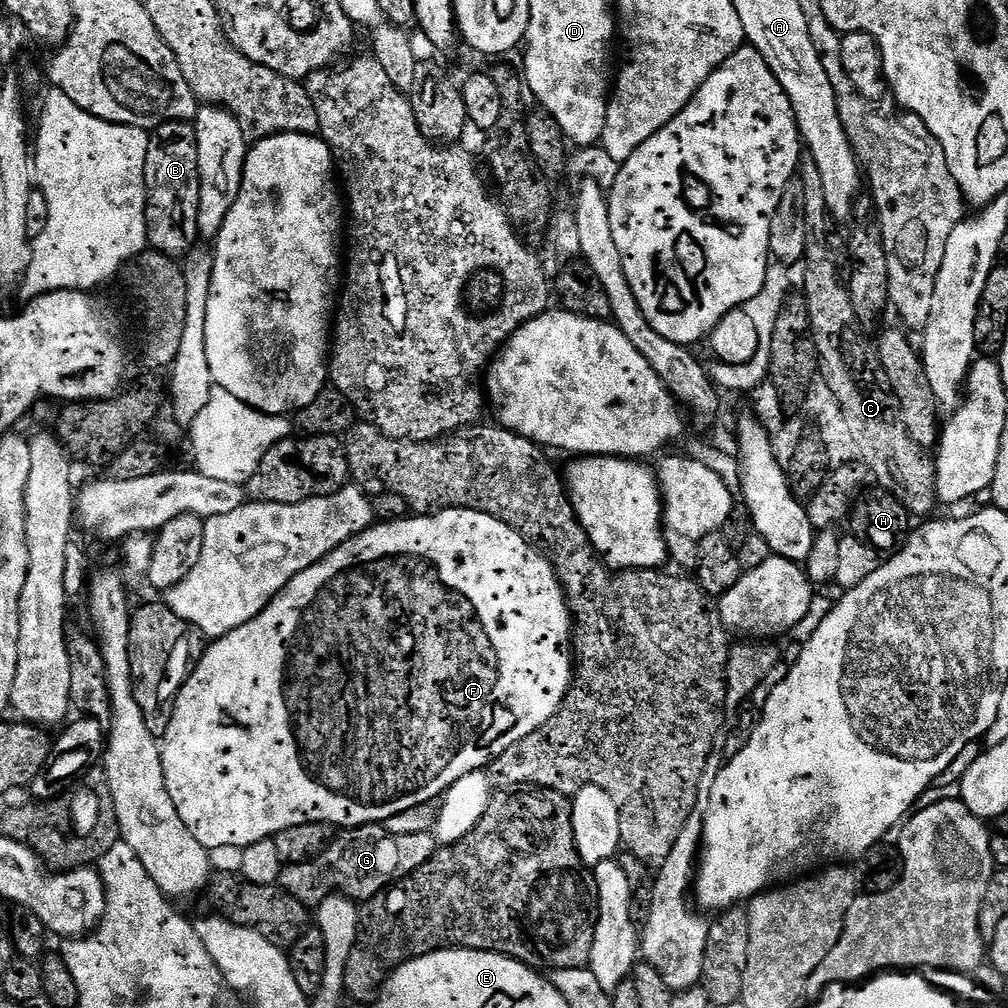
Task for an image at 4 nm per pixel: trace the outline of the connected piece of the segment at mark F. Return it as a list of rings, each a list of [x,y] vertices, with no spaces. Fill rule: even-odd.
[[[444,508],[441,512],[416,514],[402,520],[376,522],[362,534],[342,542],[342,546],[326,554],[326,558],[322,558],[314,566],[302,570],[250,622],[230,630],[230,634],[215,637],[205,647],[202,658],[194,665],[188,681],[184,683],[182,690],[176,696],[176,703],[172,706],[170,726],[162,738],[160,753],[162,754],[162,770],[166,778],[166,790],[170,790],[170,798],[174,806],[178,806],[178,814],[182,817],[182,822],[186,822],[186,830],[190,830],[190,834],[194,834],[194,838],[198,838],[198,842],[202,842],[202,846],[209,850],[215,850],[215,848],[242,850],[254,842],[271,840],[282,830],[303,824],[331,824],[340,830],[358,828],[361,824],[380,824],[394,814],[402,814],[402,810],[410,810],[410,806],[422,806],[439,801],[448,788],[454,786],[454,782],[458,782],[458,778],[471,772],[487,769],[493,760],[506,754],[510,746],[534,734],[534,730],[538,730],[547,720],[554,718],[554,714],[562,706],[568,687],[572,685],[573,675],[572,614],[568,611],[564,587],[556,577],[556,571],[552,569],[551,562],[540,555],[532,545],[527,544],[510,525],[490,514],[482,514],[478,510],[469,508]]]

